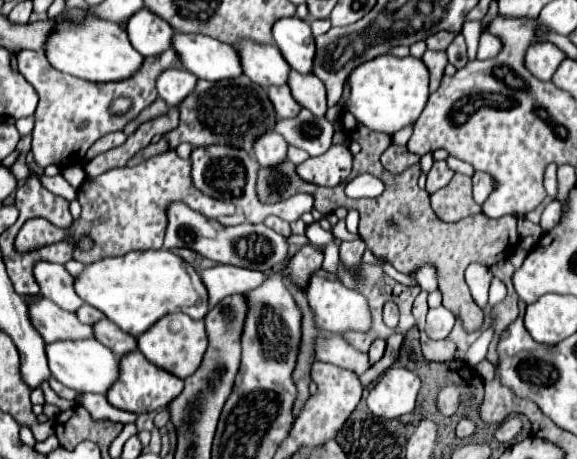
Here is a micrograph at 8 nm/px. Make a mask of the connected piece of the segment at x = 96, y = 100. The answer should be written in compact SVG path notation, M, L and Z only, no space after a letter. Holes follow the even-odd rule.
M174 49L164 51L162 55L144 59L144 65L136 77L130 77L128 81L116 81L116 83L92 83L78 77L72 77L68 73L60 73L54 69L44 53L36 51L20 51L16 53L18 71L28 79L28 83L36 89L40 101L34 113L34 131L32 131L32 153L40 167L58 165L78 165L82 163L88 147L112 131L122 131L122 127L134 119L144 107L148 107L156 99L156 79L166 69L184 69L180 57ZM126 97L132 101L132 107L122 113L114 115L110 111L110 105L114 99Z

